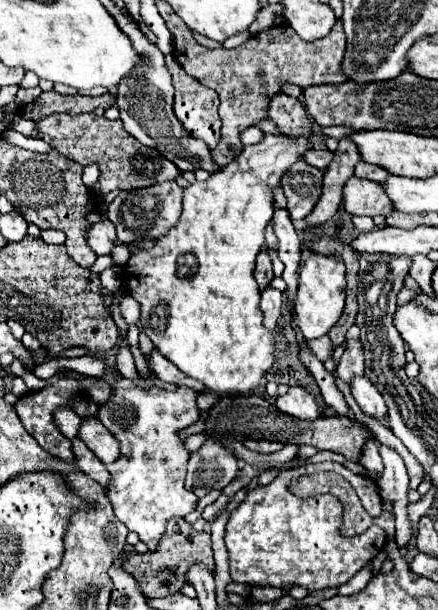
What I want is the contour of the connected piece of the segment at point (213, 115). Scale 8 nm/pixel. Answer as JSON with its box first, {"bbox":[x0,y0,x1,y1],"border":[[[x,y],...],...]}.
{"bbox":[166,54,222,150],"border":[[[172,54],[166,56],[166,66],[172,74],[172,86],[176,88],[176,94],[174,94],[176,118],[180,120],[182,126],[186,126],[186,132],[190,136],[194,136],[196,140],[204,140],[208,144],[208,148],[214,150],[220,140],[220,124],[222,124],[220,116],[218,116],[218,94],[214,90],[198,84],[198,80],[194,80],[186,72],[182,72],[182,66],[178,64],[178,60],[174,60]]]}

